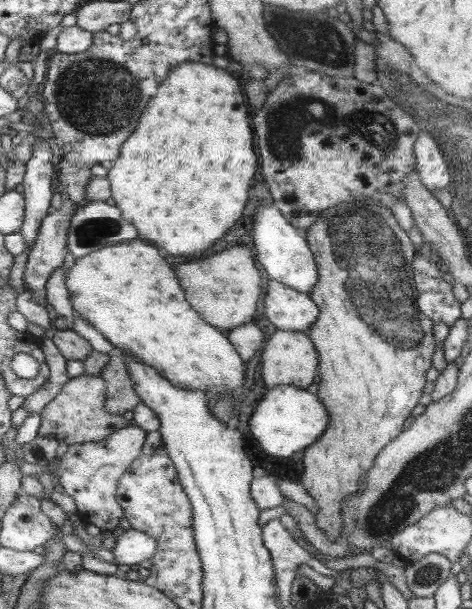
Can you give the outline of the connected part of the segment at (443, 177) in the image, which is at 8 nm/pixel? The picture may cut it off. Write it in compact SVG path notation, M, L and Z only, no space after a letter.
M420 129L418 138L414 142L415 170L423 187L431 194L450 185L453 172L447 162L437 139L429 130Z

